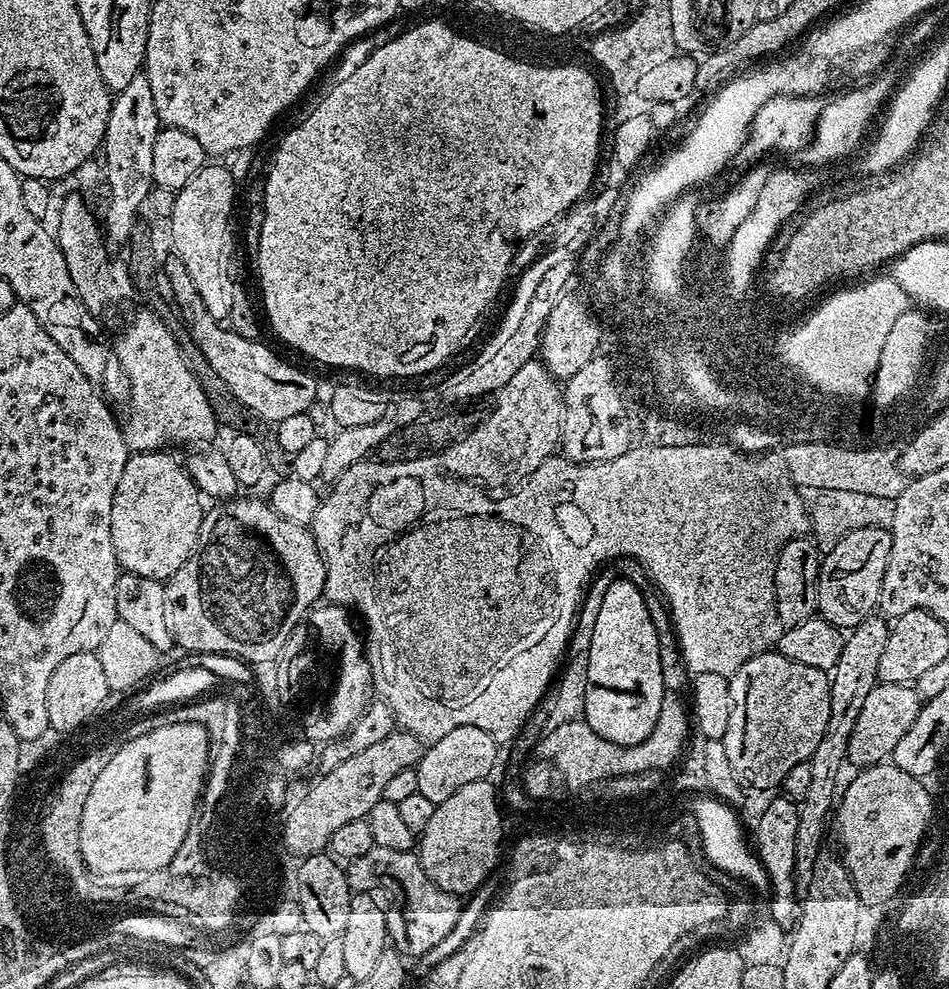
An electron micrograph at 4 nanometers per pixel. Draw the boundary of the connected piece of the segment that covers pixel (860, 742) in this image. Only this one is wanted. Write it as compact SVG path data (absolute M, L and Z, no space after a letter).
M877 683L870 694L866 694L866 702L862 702L862 712L858 714L858 720L854 722L852 733L848 736L847 763L856 764L857 769L885 763L891 757L894 746L898 746L902 734L910 730L914 718L920 713L921 703L915 687Z

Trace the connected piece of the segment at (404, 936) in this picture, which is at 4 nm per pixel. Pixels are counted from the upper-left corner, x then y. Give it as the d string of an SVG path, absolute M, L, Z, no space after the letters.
M374 846L365 856L360 857L355 868L355 887L374 898L374 902L383 910L388 939L401 957L424 956L434 951L455 930L460 920L461 897L438 887L424 873L424 867L412 852Z

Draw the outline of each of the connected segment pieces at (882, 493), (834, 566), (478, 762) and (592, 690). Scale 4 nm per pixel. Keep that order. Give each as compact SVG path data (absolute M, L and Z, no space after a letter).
M794 444L785 447L782 453L789 478L801 489L818 486L826 490L858 490L862 494L897 500L908 485L896 471L893 458L884 452L867 453L843 444Z
M862 526L858 530L850 530L850 534L843 536L838 543L831 545L823 553L816 583L816 611L821 620L830 622L835 628L851 630L873 615L874 609L880 603L882 574L886 574L886 562L890 562L891 541L892 534L887 527Z
M458 726L442 734L442 738L431 741L421 751L420 763L415 767L418 792L422 794L422 798L430 798L434 805L446 802L446 798L462 790L462 786L489 775L488 771L496 760L496 748L496 739L486 734L486 730L478 730L478 726Z
M613 578L602 602L598 614L592 617L592 633L589 642L589 665L586 666L586 686L584 714L596 732L604 732L611 740L641 740L644 732L652 732L658 720L658 710L662 710L662 698L666 691L666 681L659 654L658 626L648 613L648 606L640 588L632 580Z

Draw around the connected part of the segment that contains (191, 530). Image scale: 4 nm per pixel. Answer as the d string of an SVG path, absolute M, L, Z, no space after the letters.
M161 450L158 452L132 452L129 455L126 466L122 470L122 478L118 478L118 486L114 494L114 502L110 510L110 534L112 535L112 545L114 546L114 554L116 555L116 563L125 573L133 576L141 576L142 578L150 578L167 582L178 569L191 558L193 552L197 549L199 542L199 526L203 522L205 509L200 508L200 500L202 501L201 493L198 491L196 484L192 481L191 476L187 471L171 456L171 451Z

